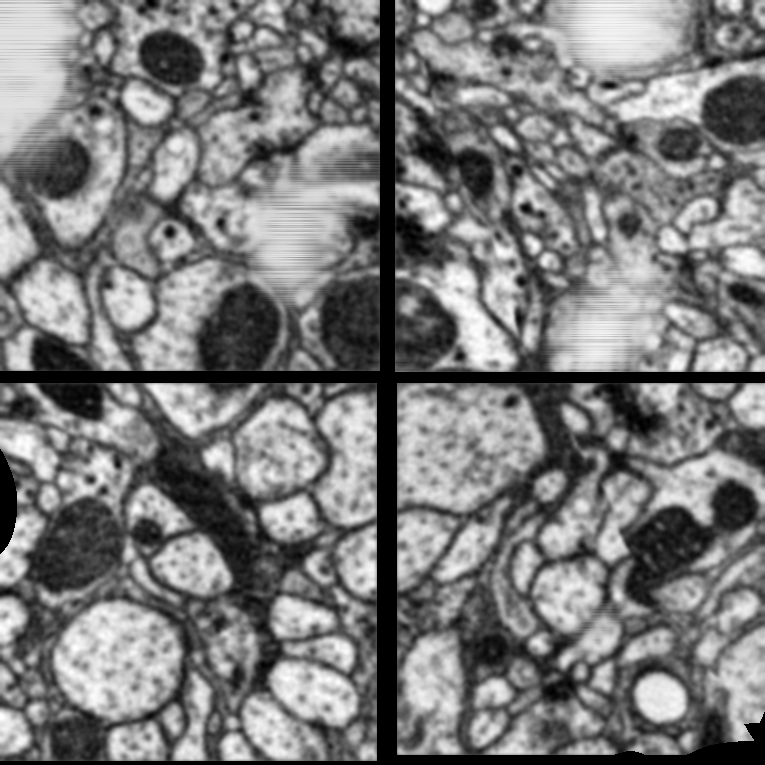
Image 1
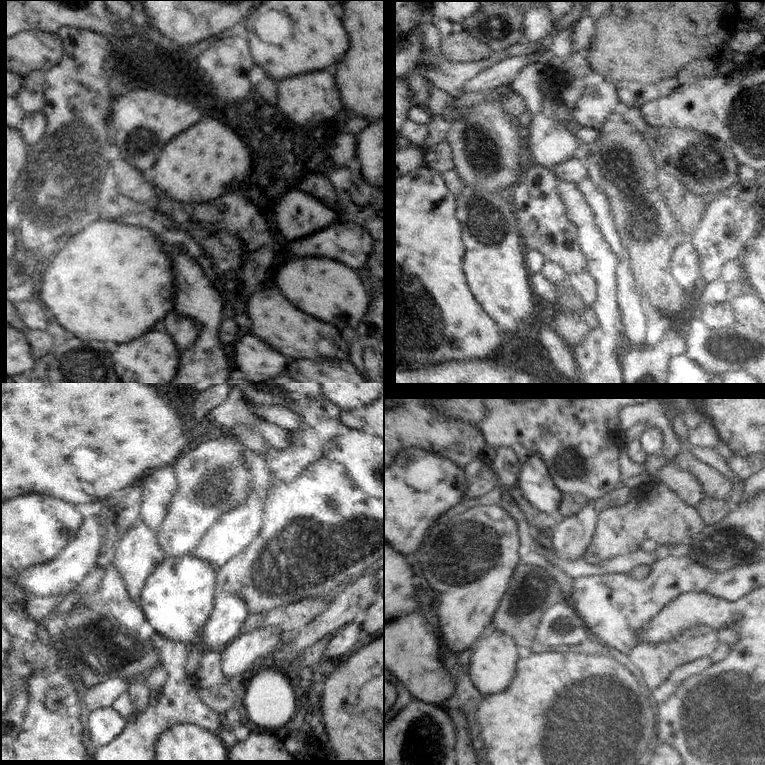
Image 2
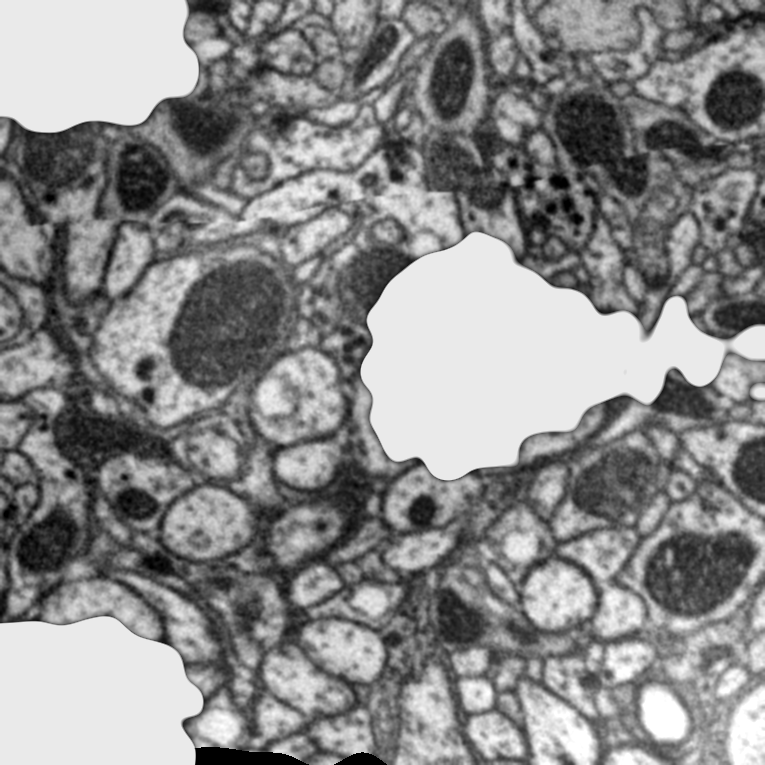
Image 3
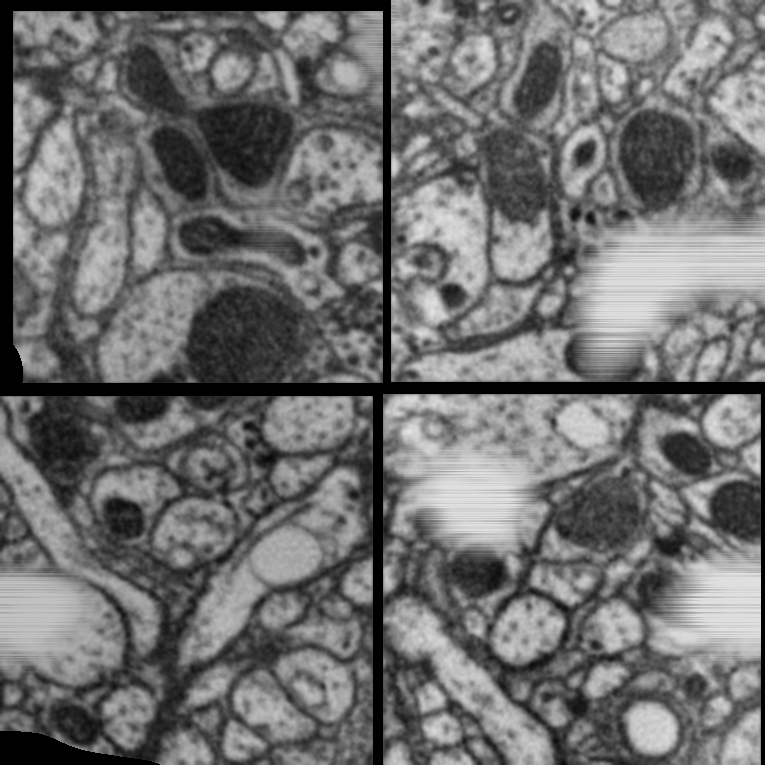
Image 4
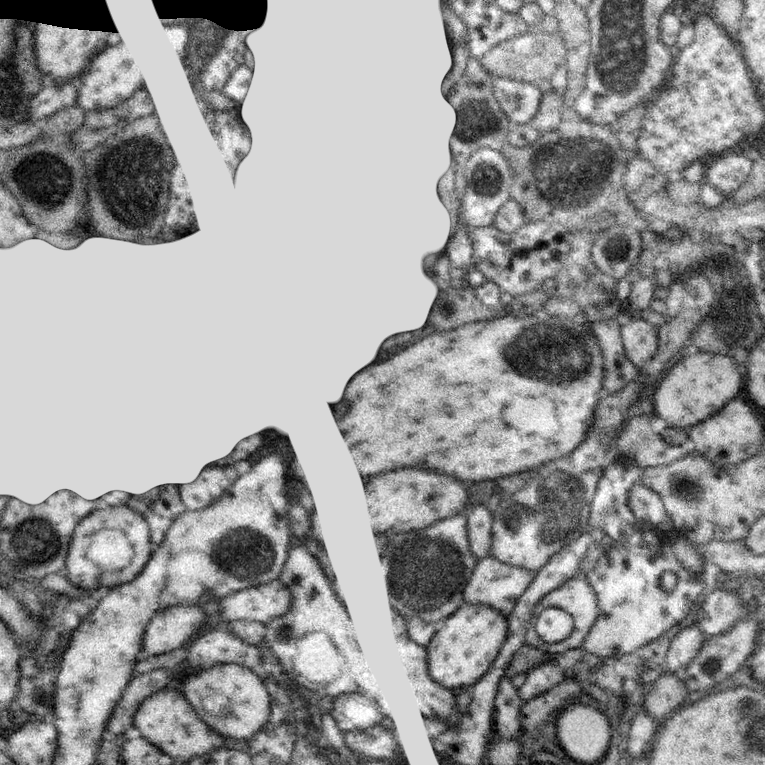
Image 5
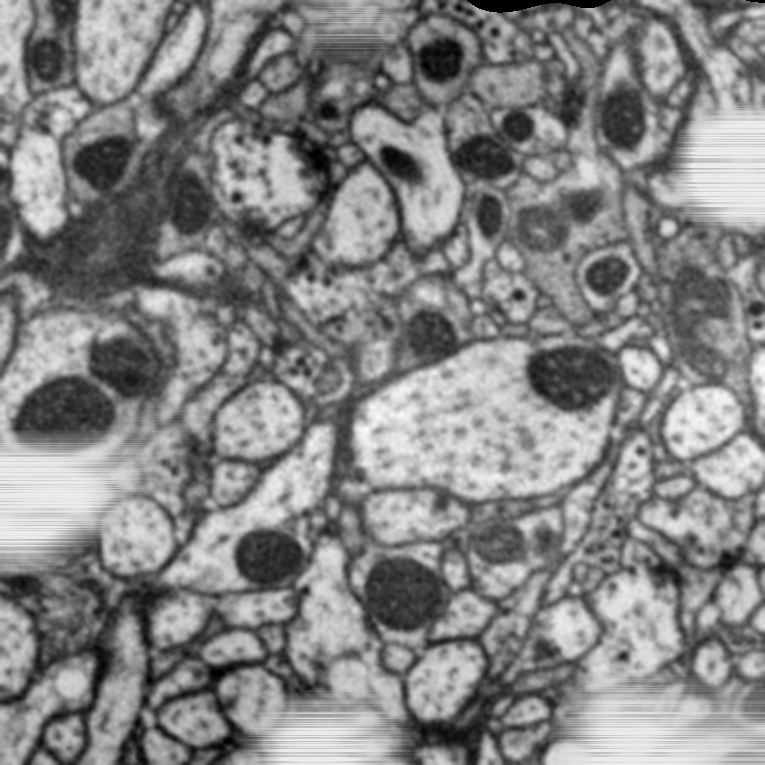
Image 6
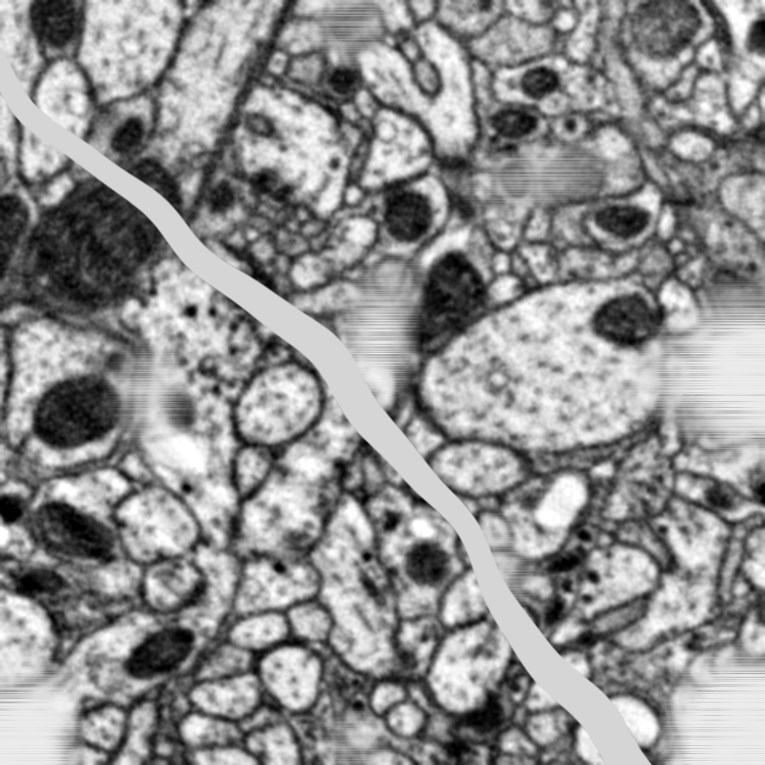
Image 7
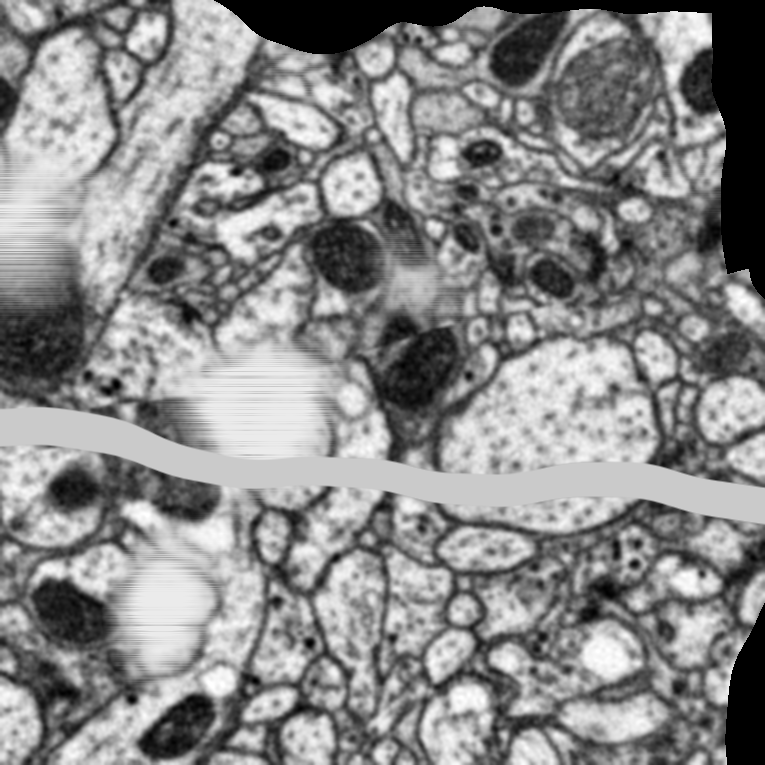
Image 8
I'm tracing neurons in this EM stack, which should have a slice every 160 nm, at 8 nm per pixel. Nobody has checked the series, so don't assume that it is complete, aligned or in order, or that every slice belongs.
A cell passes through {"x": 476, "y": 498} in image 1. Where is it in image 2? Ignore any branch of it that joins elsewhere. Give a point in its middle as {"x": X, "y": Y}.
{"x": 75, "y": 431}

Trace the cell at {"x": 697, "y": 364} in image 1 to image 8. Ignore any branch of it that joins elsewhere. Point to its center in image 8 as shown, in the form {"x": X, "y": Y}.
{"x": 732, "y": 407}

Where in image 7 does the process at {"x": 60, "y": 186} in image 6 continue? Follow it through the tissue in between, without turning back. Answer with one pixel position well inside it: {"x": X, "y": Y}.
{"x": 65, "y": 111}

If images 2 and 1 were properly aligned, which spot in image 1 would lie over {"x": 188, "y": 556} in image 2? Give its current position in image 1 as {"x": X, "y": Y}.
{"x": 574, "y": 565}

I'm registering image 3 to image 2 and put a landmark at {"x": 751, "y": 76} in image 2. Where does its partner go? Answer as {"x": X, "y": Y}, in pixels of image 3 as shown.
{"x": 722, "y": 54}

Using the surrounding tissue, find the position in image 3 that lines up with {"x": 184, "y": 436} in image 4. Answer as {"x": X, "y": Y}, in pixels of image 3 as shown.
{"x": 183, "y": 421}

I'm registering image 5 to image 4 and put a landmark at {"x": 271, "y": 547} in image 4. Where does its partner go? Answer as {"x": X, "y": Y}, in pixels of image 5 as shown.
{"x": 178, "y": 568}

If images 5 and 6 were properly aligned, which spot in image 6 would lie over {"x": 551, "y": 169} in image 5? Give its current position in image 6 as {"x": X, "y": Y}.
{"x": 557, "y": 196}

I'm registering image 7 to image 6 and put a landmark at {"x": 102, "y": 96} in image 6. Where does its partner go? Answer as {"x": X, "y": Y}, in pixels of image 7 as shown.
{"x": 123, "y": 72}

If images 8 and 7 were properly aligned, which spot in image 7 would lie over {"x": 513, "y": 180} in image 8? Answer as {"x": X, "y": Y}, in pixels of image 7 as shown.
{"x": 564, "y": 114}

